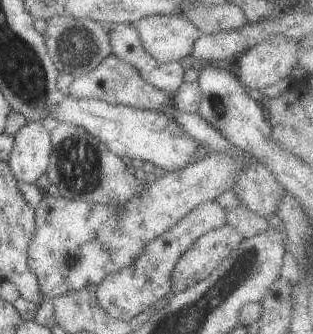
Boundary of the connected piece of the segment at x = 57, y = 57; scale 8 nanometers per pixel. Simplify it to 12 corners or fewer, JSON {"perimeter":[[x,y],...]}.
{"perimeter":[[53,17],[42,35],[61,75],[93,71],[112,54],[89,19]]}

